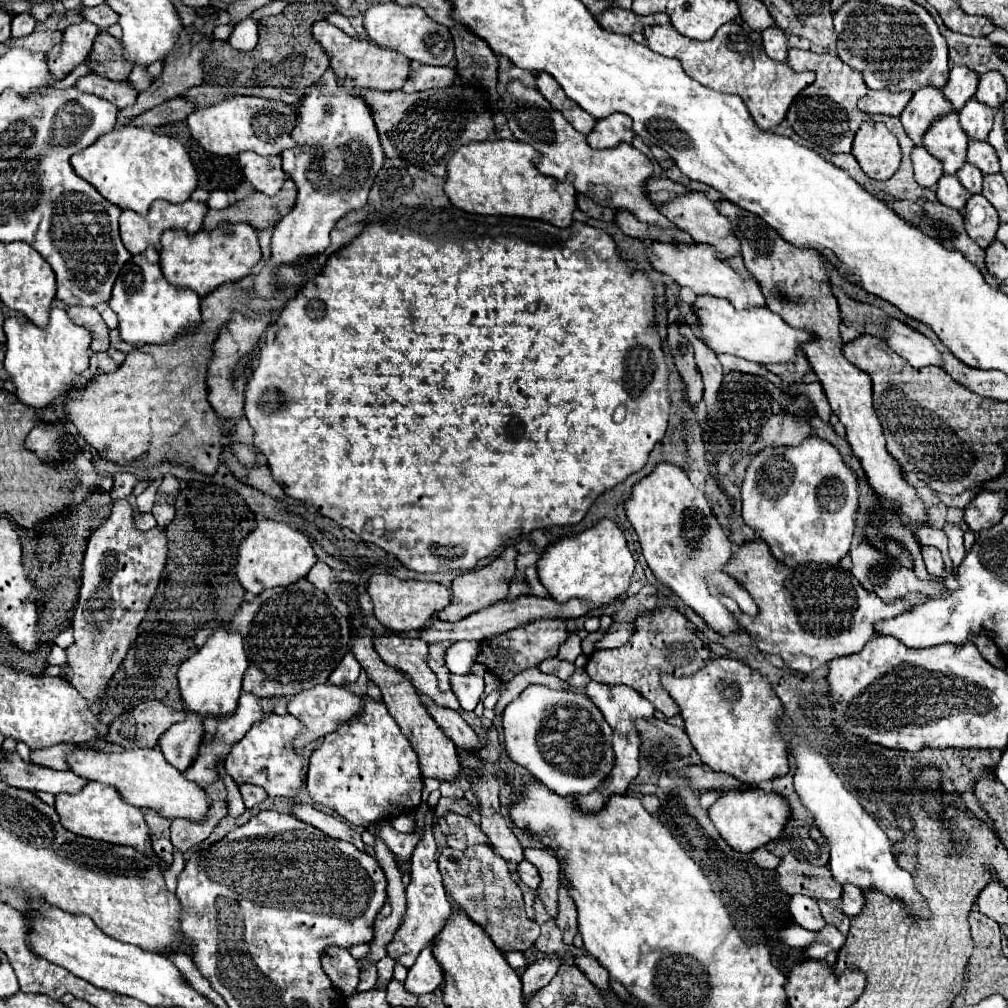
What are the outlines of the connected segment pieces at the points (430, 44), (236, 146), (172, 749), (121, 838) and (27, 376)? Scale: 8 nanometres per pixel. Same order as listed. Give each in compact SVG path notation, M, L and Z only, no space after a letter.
M395 1L373 5L363 15L363 27L369 35L369 39L375 45L399 51L407 59L415 59L423 65L435 65L435 67L447 67L451 65L455 57L455 45L451 39L451 33L447 27L435 23L425 15L419 7L401 7Z
M231 97L223 103L215 103L203 109L195 109L187 117L191 135L203 149L215 155L239 155L243 151L255 151L263 157L281 155L283 149L295 147L289 133L295 129L297 111L293 105L261 97Z
M189 713L183 723L175 723L169 727L167 733L161 735L161 753L179 771L191 767L197 757L199 743L203 735L203 723L197 715Z
M91 781L75 795L61 793L55 797L55 811L59 813L63 827L79 837L89 837L89 839L105 841L113 845L129 845L129 847L135 847L137 851L143 851L143 855L153 857L153 847L151 847L147 823L143 819L141 809L125 803L121 795L109 785Z
M61 307L51 309L51 321L45 329L31 325L23 315L11 315L5 319L5 335L5 369L17 387L17 399L29 407L47 407L73 385L75 375L81 375L89 367L91 333L71 323L67 311Z

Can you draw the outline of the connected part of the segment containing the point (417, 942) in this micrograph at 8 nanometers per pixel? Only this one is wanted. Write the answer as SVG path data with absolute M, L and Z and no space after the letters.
M427 809L425 813L425 827L423 827L423 837L417 843L413 857L411 857L411 883L407 885L407 911L401 919L401 925L395 937L391 939L391 945L387 947L387 955L393 955L393 959L397 963L401 963L403 967L411 969L415 959L419 957L419 947L427 947L427 943L431 943L435 939L435 935L441 931L441 927L445 925L445 919L451 913L451 903L447 899L447 893L443 889L441 883L441 873L437 869L437 861L435 861L435 839L433 839L433 811Z

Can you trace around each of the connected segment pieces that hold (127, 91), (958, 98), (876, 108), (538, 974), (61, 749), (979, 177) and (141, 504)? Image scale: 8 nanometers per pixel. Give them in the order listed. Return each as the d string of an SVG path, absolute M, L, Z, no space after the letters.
M85 75L85 77L79 77L75 87L83 93L93 93L101 99L107 99L111 101L117 109L123 109L123 107L129 107L135 103L137 99L137 93L129 87L129 83L115 83L115 81L109 81L101 75Z
M961 65L951 67L949 83L943 87L943 95L951 103L953 111L961 111L961 107L975 95L977 83L979 83L979 77L971 69Z
M869 91L865 97L859 99L859 109L869 115L901 115L907 101L911 101L911 91L891 93L891 91Z
M543 957L543 959L537 959L535 963L531 963L523 975L521 975L521 981L523 981L523 995L525 995L525 1001L541 987L545 987L557 973L561 961L559 959L551 959L551 957Z
M61 743L61 745L55 745L55 747L47 747L45 751L31 751L29 759L31 763L35 765L43 765L43 767L51 767L51 769L57 769L57 771L65 771L67 769L67 761L65 761L65 755L75 751L75 749L89 749L87 745L69 745L69 743Z
M965 163L965 167L957 173L957 179L961 181L961 185L971 193L981 193L981 183L983 183L983 173L971 165L971 163Z
M157 479L149 483L149 487L137 497L137 509L139 509L139 513L151 513L153 503L155 503L155 493L157 493L157 489L161 482L161 479Z

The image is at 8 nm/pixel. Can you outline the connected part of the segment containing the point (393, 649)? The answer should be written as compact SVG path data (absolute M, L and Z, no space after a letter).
M389 633L389 635L377 635L377 637L373 639L373 645L375 645L375 651L379 653L379 657L381 657L387 665L391 665L391 667L399 669L403 675L407 675L409 681L415 685L417 691L429 695L437 705L449 707L449 709L461 713L463 719L473 727L473 731L475 731L481 739L485 737L485 729L483 729L481 719L479 719L475 713L463 711L463 709L459 707L459 701L457 701L457 697L453 695L453 691L447 691L447 693L441 693L441 691L439 691L439 687L437 687L437 677L435 677L435 673L433 673L433 671L429 669L429 665L427 665L427 643L425 643L423 639L413 637L413 635L409 635L409 633Z

